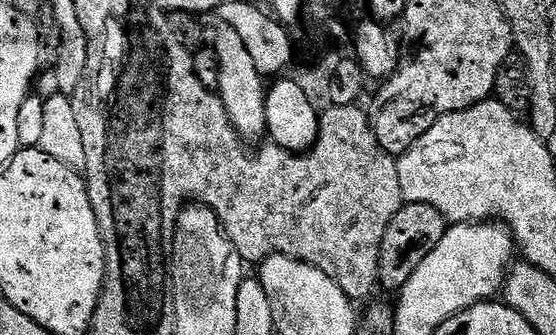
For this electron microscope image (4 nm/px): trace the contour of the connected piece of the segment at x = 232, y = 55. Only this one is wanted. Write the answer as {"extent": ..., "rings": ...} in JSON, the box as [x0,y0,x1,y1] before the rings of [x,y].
{"extent":[213,21,267,143],"rings":[[[220,21],[215,30],[215,42],[213,49],[217,52],[217,64],[221,72],[219,99],[225,104],[229,112],[229,120],[233,124],[239,137],[248,143],[258,143],[266,135],[267,121],[265,120],[265,108],[267,107],[267,90],[265,89],[265,78],[257,70],[249,51],[242,44],[240,36],[229,26]]]}

